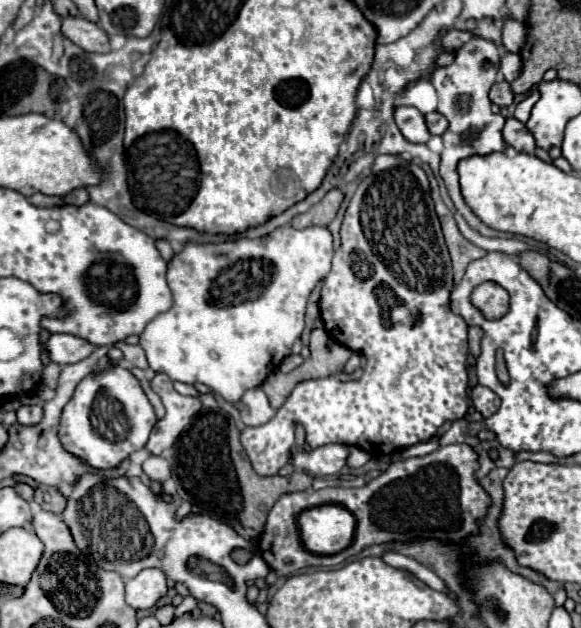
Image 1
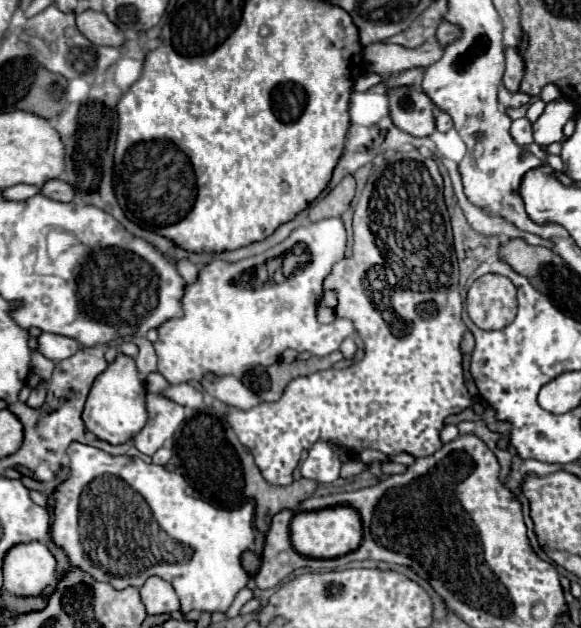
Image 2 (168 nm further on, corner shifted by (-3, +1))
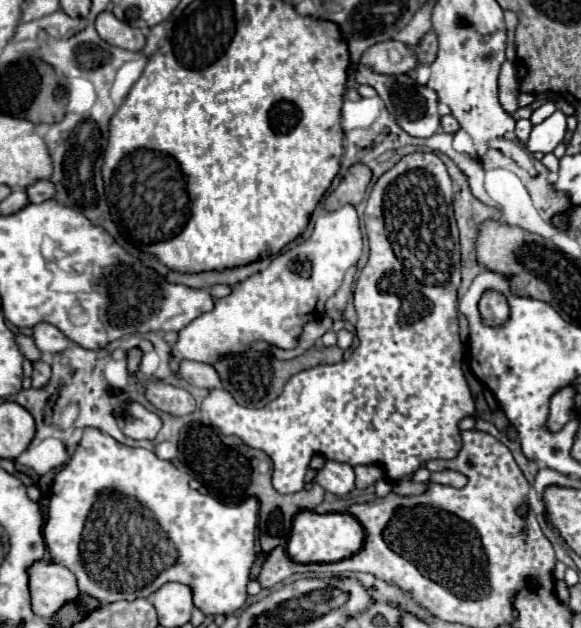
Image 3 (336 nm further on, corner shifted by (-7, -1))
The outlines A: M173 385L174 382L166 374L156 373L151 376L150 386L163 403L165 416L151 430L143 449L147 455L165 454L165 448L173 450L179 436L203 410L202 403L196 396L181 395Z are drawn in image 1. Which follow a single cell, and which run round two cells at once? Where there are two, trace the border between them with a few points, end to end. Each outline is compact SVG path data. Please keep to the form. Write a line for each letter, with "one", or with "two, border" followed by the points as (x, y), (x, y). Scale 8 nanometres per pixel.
A: one

